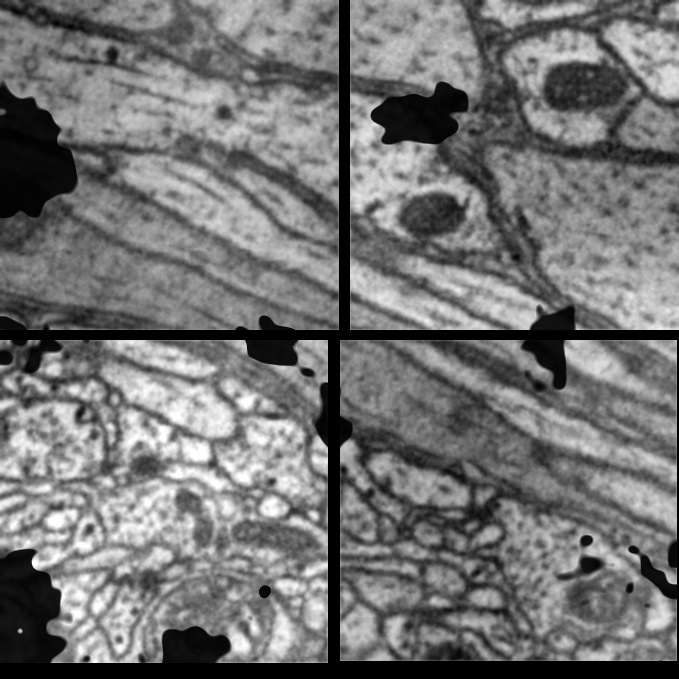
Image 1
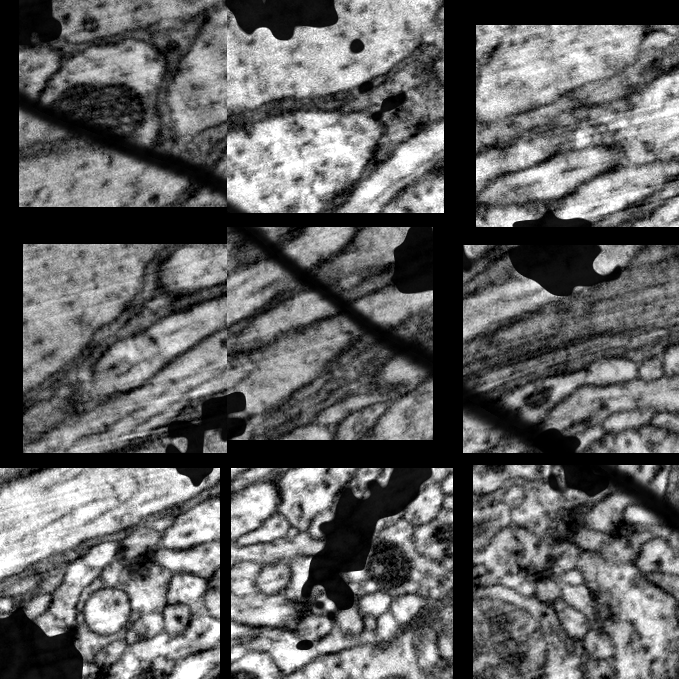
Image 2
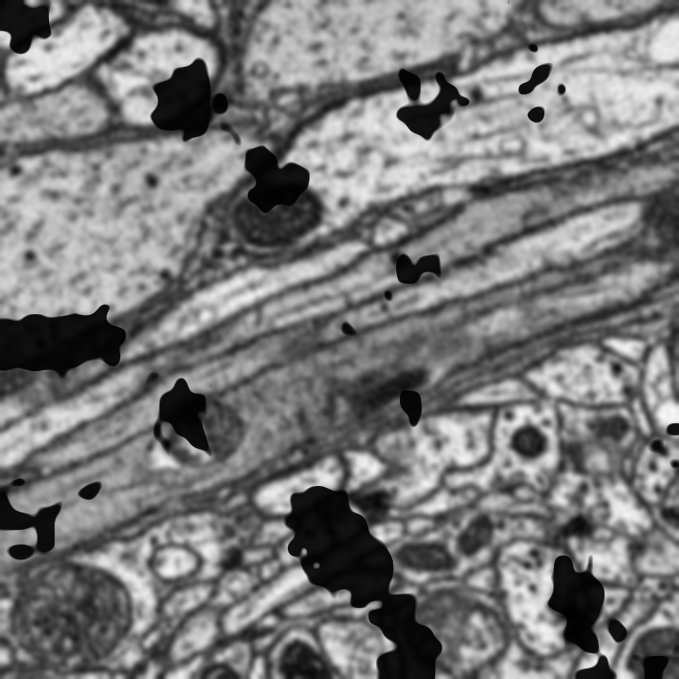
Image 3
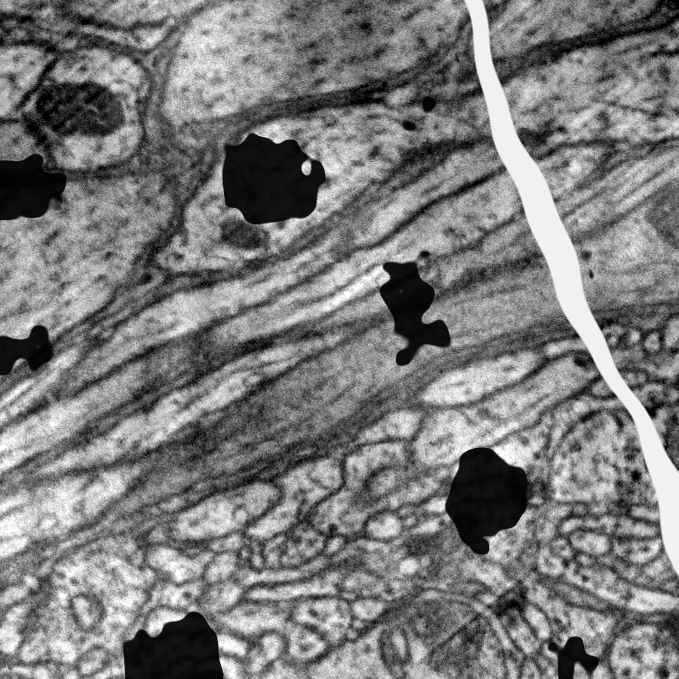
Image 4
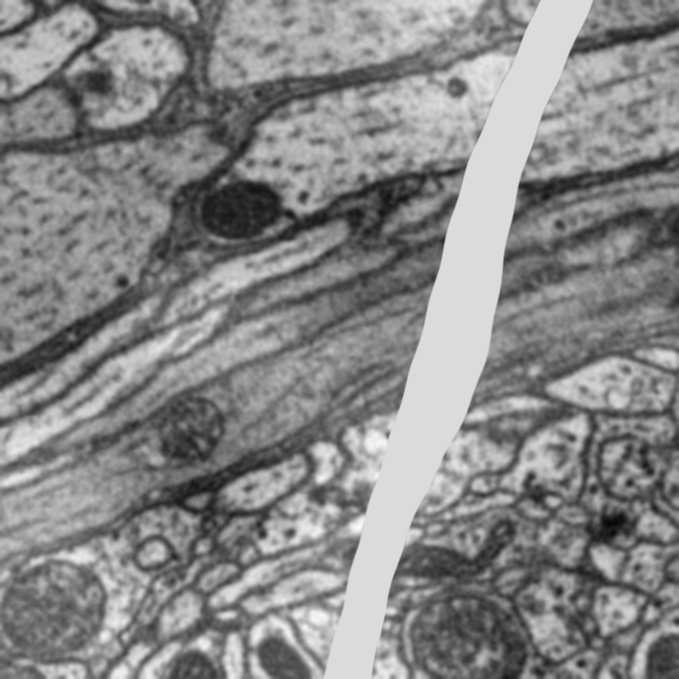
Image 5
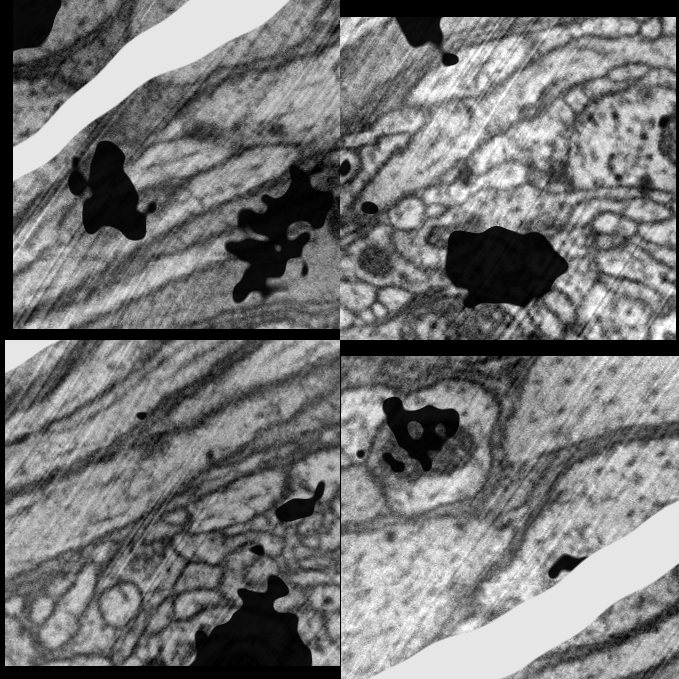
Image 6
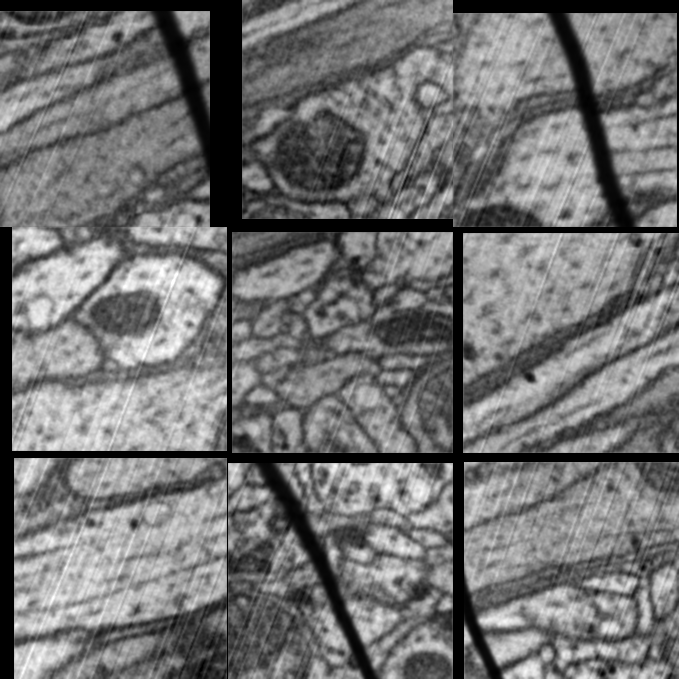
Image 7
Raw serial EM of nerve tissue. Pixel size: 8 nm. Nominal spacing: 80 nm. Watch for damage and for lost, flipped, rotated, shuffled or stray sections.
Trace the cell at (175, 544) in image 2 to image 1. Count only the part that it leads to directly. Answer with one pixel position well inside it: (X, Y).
(424, 487)

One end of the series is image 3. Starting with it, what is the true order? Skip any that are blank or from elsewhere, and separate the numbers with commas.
3, 5, 7, 1, 4, 6, 2

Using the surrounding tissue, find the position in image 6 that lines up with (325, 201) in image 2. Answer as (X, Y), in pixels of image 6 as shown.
(23, 199)

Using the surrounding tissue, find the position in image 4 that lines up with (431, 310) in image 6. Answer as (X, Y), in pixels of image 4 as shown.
(412, 620)

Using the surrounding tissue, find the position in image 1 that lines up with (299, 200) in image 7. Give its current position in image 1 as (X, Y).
(623, 643)

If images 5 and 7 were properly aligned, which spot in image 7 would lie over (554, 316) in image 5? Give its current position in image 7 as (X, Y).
(515, 546)

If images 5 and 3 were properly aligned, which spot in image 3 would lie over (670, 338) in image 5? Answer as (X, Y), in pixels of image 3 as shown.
(633, 326)

